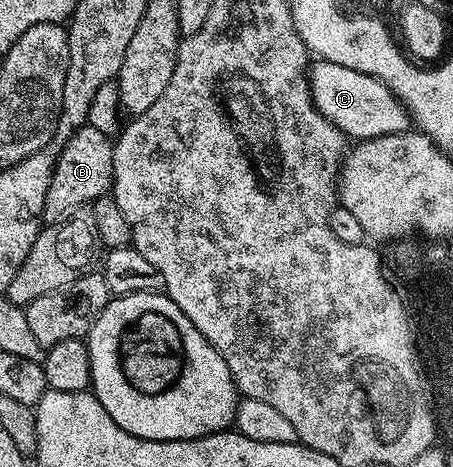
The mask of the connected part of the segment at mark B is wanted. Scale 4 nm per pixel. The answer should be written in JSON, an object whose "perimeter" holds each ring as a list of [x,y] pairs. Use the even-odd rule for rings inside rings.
{"perimeter":[[[89,122],[83,128],[74,131],[70,141],[63,146],[61,154],[58,155],[52,180],[44,198],[42,219],[46,224],[57,224],[67,219],[73,213],[70,212],[73,208],[78,208],[81,204],[93,205],[95,200],[99,200],[111,191],[114,182],[113,153],[114,146],[111,137],[93,128]]]}

